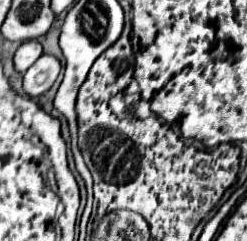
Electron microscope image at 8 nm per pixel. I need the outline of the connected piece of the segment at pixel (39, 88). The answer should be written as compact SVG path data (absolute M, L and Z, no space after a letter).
M41 55L23 75L23 89L31 97L39 97L45 93L57 79L61 71L61 63L53 55Z

